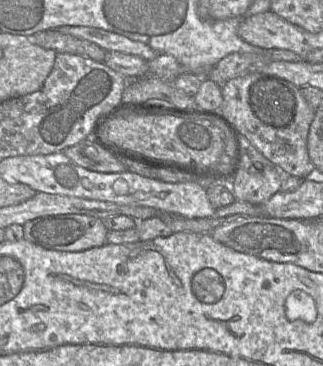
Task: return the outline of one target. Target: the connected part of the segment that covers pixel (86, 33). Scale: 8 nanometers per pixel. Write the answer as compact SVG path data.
M62 26L57 28L63 34L72 35L78 39L90 41L106 52L121 52L139 56L147 61L153 60L159 54L148 45L131 40L123 35L101 28L87 26Z

